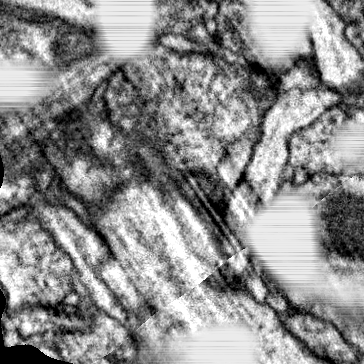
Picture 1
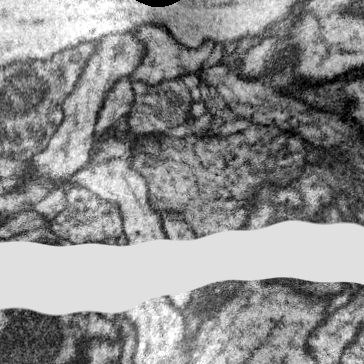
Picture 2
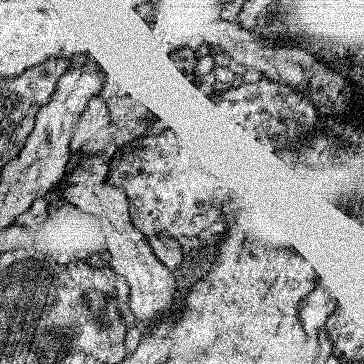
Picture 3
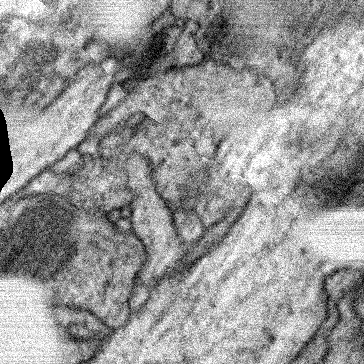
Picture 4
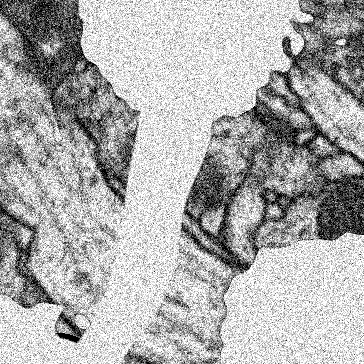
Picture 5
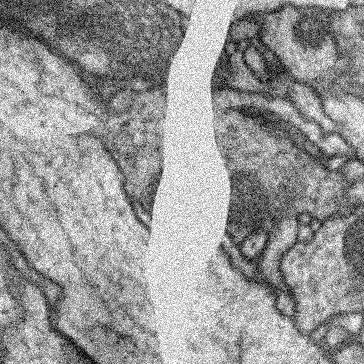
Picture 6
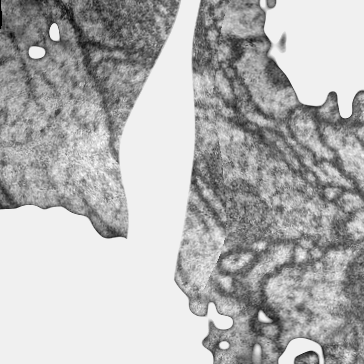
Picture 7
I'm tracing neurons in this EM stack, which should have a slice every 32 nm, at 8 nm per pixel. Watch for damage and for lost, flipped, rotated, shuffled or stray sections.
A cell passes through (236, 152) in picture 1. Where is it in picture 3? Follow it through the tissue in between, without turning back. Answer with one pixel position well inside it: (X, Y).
(169, 251)

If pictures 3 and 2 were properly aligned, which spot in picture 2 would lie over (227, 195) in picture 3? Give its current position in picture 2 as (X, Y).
(248, 191)

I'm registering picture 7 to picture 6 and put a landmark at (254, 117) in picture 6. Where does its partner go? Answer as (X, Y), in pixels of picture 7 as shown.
(253, 133)

